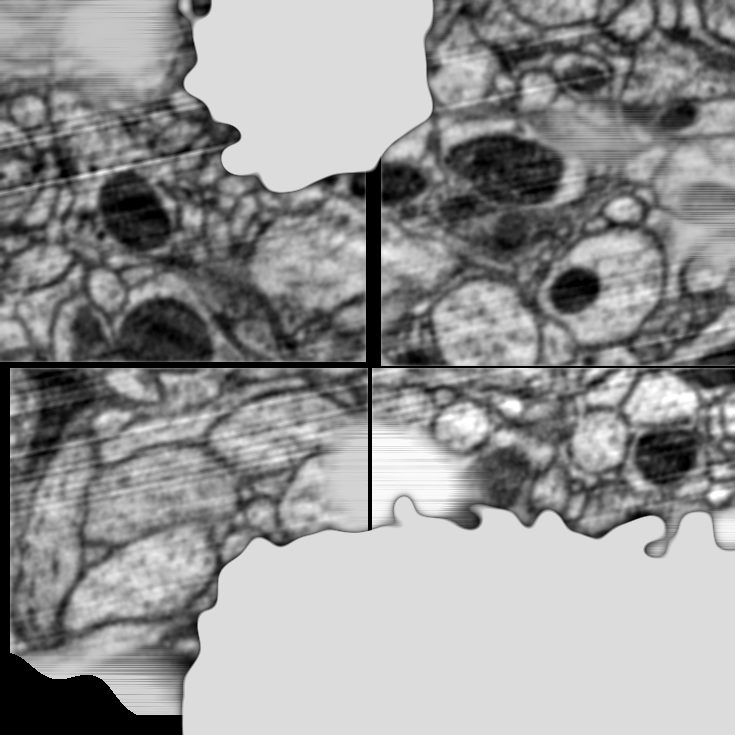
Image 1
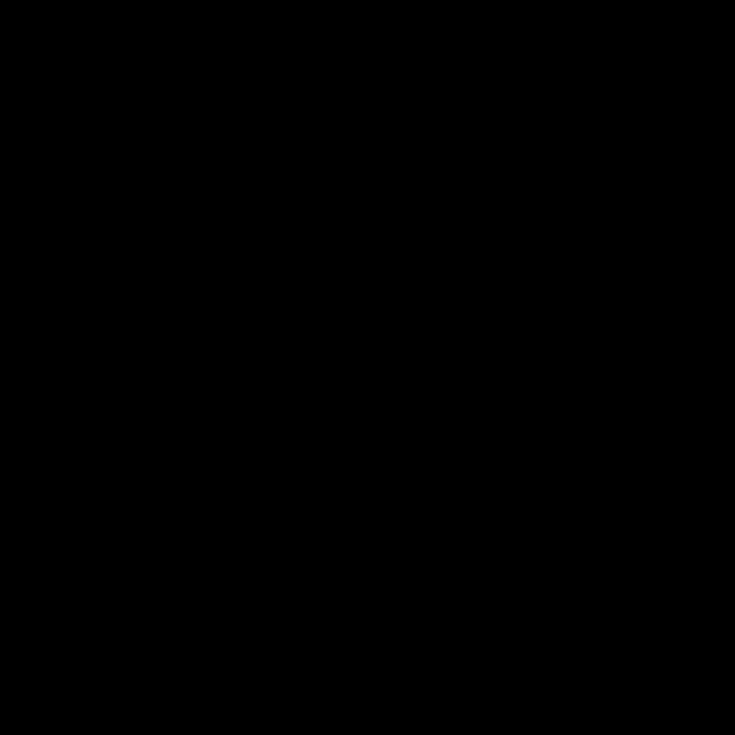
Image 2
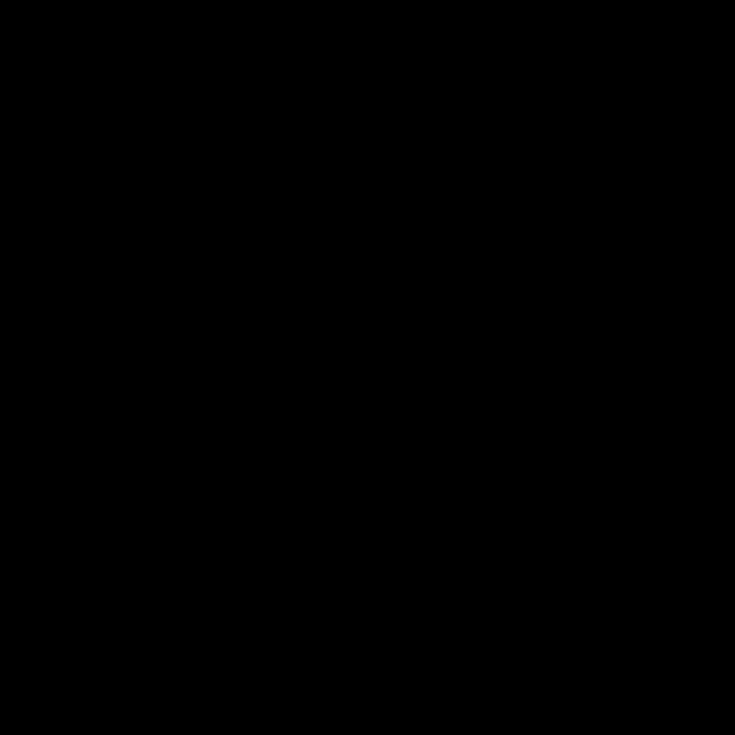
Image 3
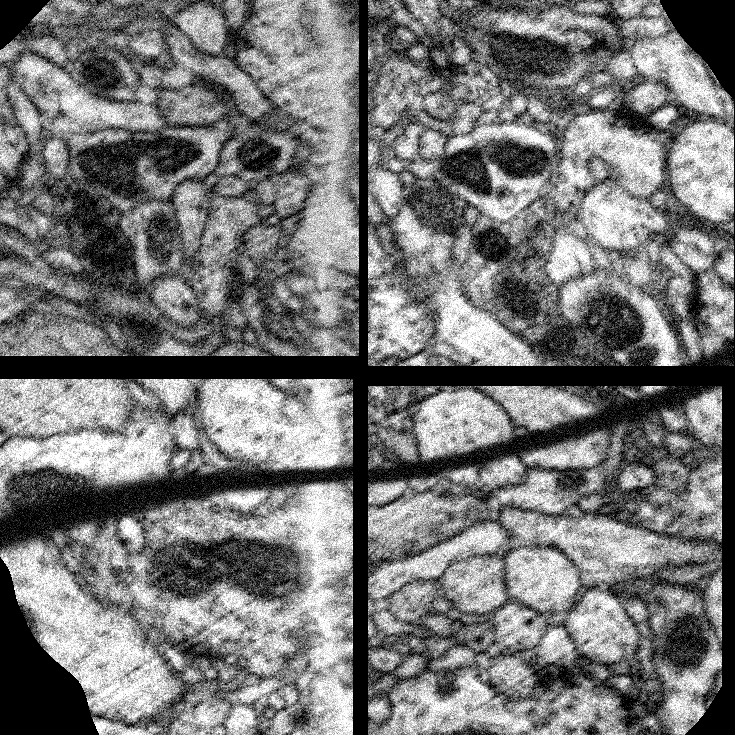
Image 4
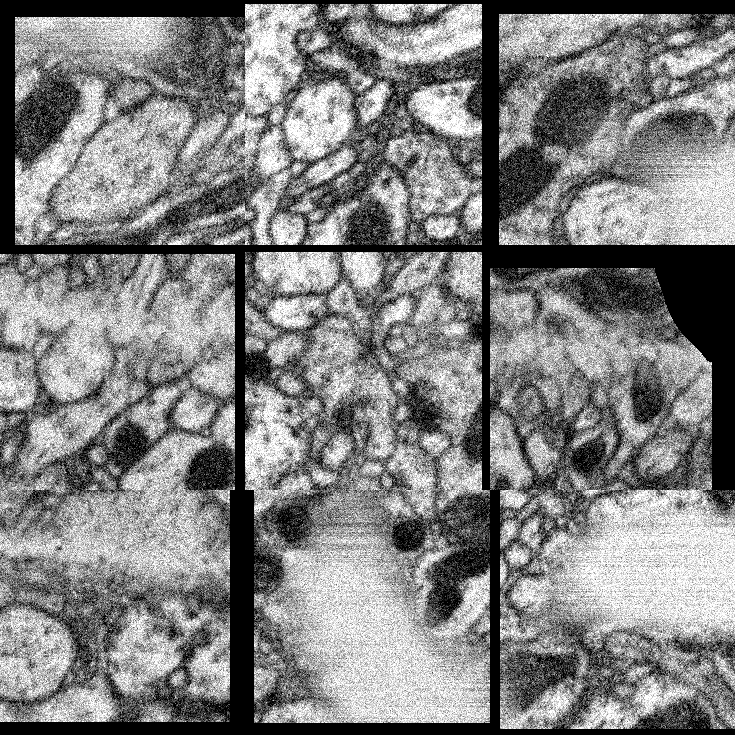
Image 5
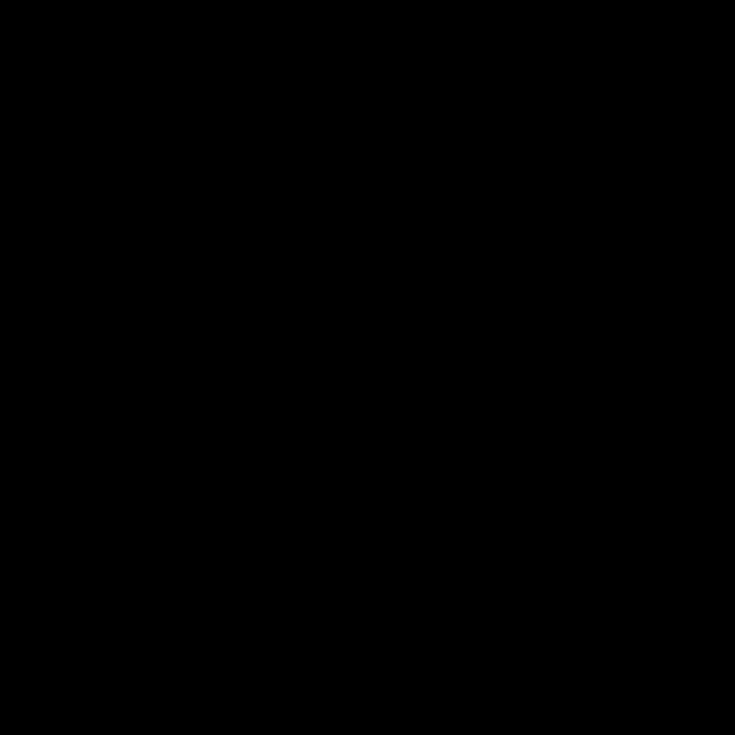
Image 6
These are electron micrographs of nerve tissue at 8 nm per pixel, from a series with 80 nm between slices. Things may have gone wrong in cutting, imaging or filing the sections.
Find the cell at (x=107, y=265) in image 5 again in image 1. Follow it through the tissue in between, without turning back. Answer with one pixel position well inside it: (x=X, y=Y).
(x=549, y=497)

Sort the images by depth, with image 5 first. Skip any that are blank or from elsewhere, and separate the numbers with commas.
5, 4, 1

